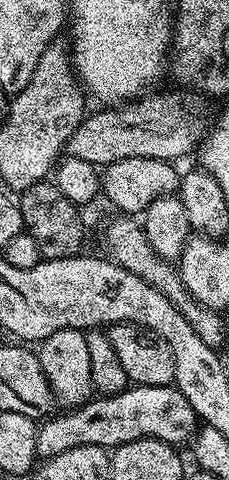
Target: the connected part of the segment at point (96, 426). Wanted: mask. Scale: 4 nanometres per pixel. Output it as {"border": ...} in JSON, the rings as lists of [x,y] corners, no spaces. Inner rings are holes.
{"border":[[[131,384],[122,393],[95,396],[86,404],[63,413],[66,414],[60,417],[51,416],[39,424],[36,435],[39,458],[49,459],[72,447],[89,445],[113,451],[124,443],[132,443],[145,437],[182,447],[186,440],[187,444],[195,436],[200,425],[196,411],[192,411],[192,403],[188,403],[188,399],[184,399],[184,395],[180,395],[180,391],[173,384]]]}

